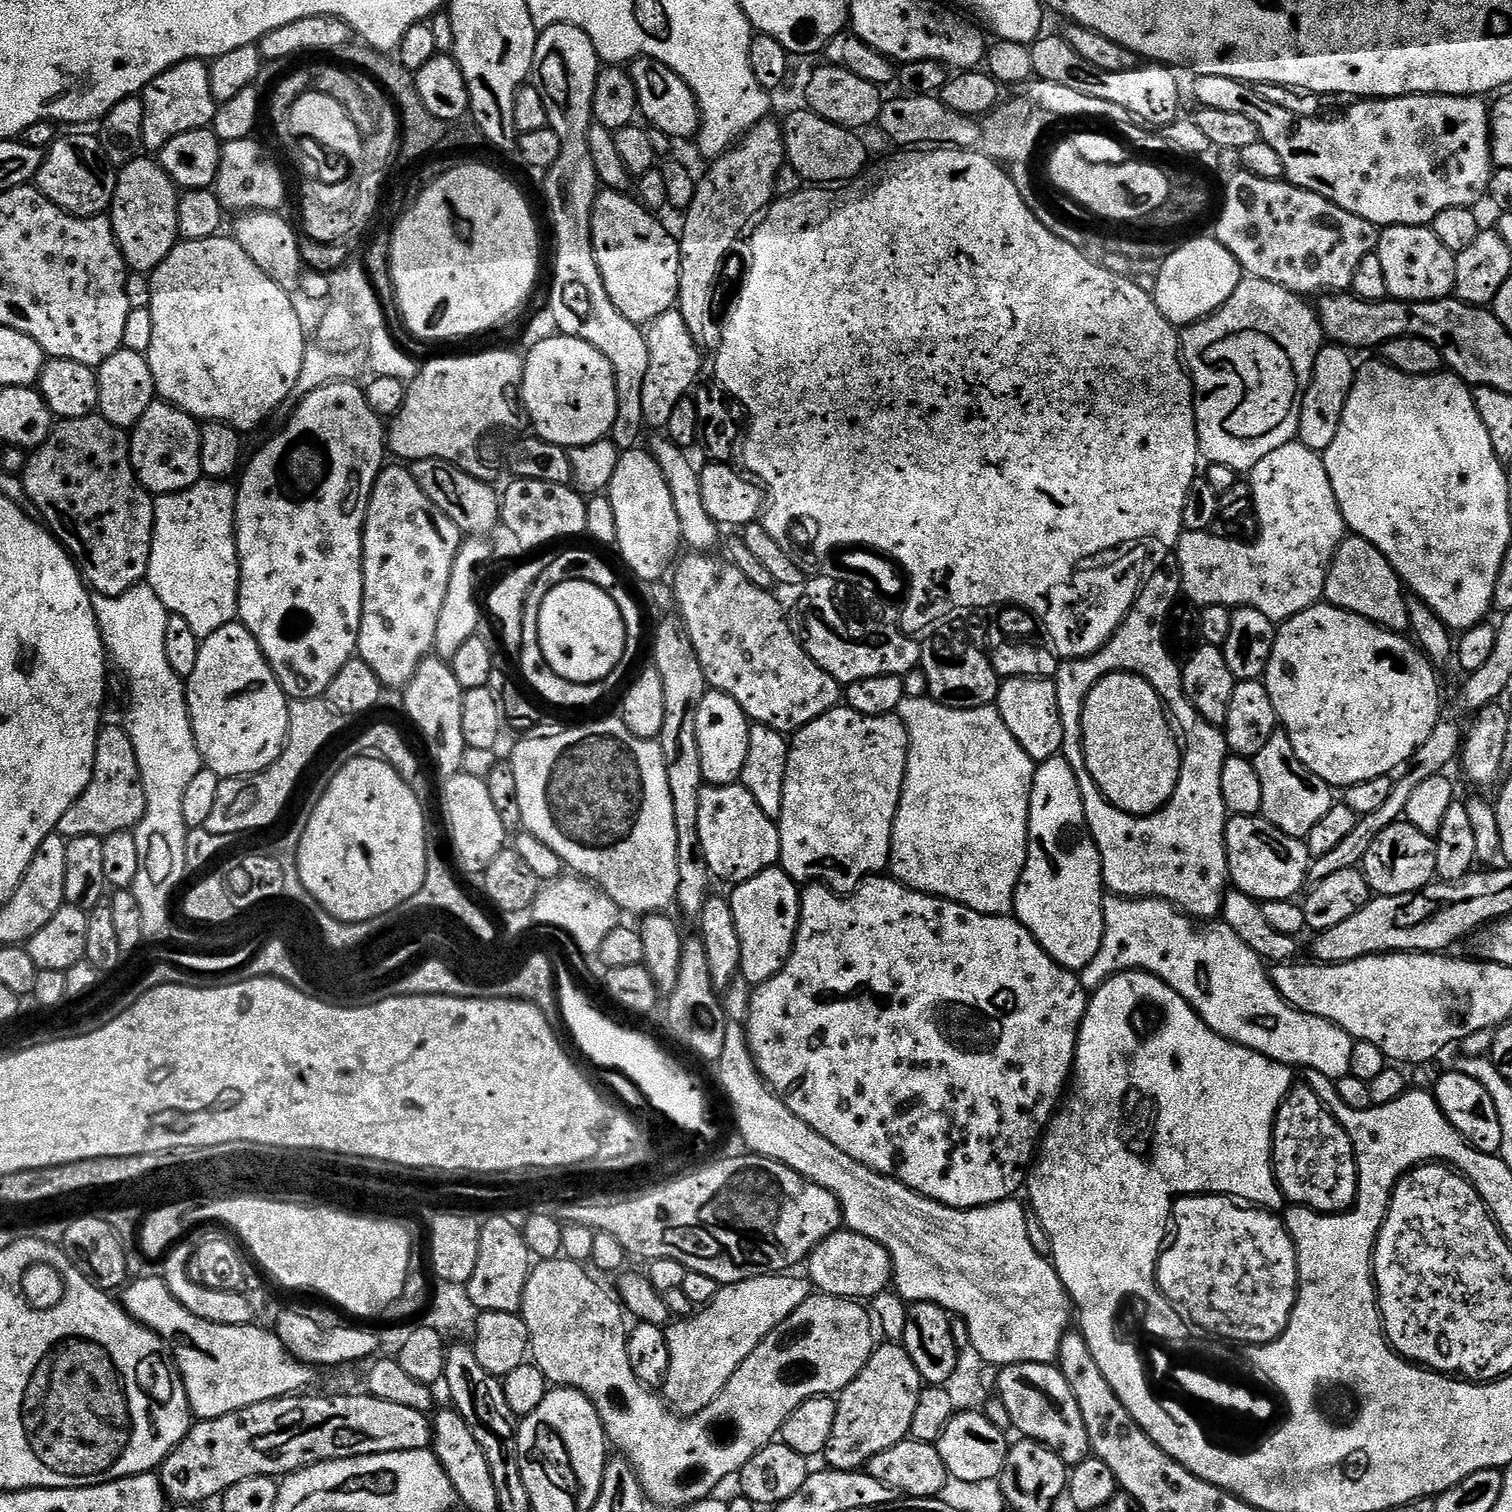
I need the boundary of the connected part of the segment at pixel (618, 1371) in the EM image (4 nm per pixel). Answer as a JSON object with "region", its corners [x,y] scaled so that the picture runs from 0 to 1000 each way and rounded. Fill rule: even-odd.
{"region":[[[372,832],[358,833],[353,838],[351,843],[349,843],[343,870],[347,871],[349,878],[351,899],[358,906],[358,909],[362,912],[363,916],[369,918],[379,918],[385,922],[388,922],[388,925],[390,925],[390,927],[393,927],[393,930],[396,933],[396,938],[398,938],[399,949],[401,950],[403,956],[407,960],[408,958],[410,960],[408,961],[417,968],[418,972],[421,973],[421,977],[426,986],[427,990],[432,995],[434,994],[437,995],[439,997],[452,999],[455,995],[469,991],[473,987],[471,986],[481,976],[486,977],[489,972],[493,970],[493,967],[496,967],[496,964],[499,964],[499,962],[503,960],[507,955],[511,954],[515,950],[516,944],[520,940],[520,938],[522,938],[522,935],[525,935],[525,933],[528,933],[528,930],[530,930],[530,927],[533,927],[539,923],[552,924],[558,921],[560,917],[562,917],[562,914],[565,914],[565,911],[567,911],[567,909],[571,905],[574,899],[577,897],[578,891],[577,878],[578,881],[578,873],[575,870],[575,866],[571,862],[565,860],[558,860],[556,857],[538,856],[535,857],[533,861],[530,861],[530,864],[528,864],[528,866],[525,866],[525,869],[522,869],[522,872],[520,872],[520,874],[517,874],[509,882],[507,882],[507,885],[497,894],[496,898],[493,898],[493,901],[491,901],[491,903],[488,903],[488,906],[485,906],[483,914],[480,914],[480,917],[475,922],[475,925],[472,925],[472,927],[470,927],[470,930],[467,930],[462,935],[452,937],[445,934],[432,919],[427,918],[425,914],[422,914],[422,911],[419,911],[419,906],[417,906],[417,898],[414,896],[417,878],[415,875],[413,876],[413,866],[411,864],[409,859],[405,855],[404,857],[394,845],[395,846],[387,837],[381,836],[379,833],[374,833]]]}

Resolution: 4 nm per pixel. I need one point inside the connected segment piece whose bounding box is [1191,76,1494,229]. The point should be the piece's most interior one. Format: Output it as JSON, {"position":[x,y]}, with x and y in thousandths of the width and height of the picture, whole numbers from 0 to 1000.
{"position":[927,106]}

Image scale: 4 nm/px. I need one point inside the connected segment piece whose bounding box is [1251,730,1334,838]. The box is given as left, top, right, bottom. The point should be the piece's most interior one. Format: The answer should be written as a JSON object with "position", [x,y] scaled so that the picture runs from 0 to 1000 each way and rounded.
{"position":[855,528]}

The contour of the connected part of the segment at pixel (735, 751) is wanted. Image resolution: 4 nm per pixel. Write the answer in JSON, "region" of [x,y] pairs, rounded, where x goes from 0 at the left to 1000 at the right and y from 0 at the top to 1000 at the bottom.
{"region":[[[468,457],[462,466],[462,501],[464,501],[466,519],[485,519],[493,507],[493,496],[496,496],[496,478],[494,472],[483,462],[483,459]]]}

